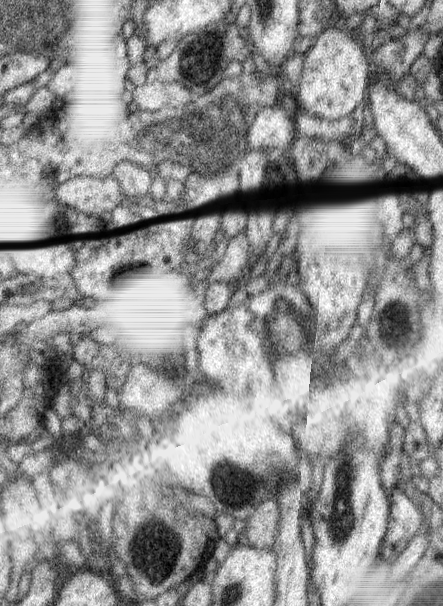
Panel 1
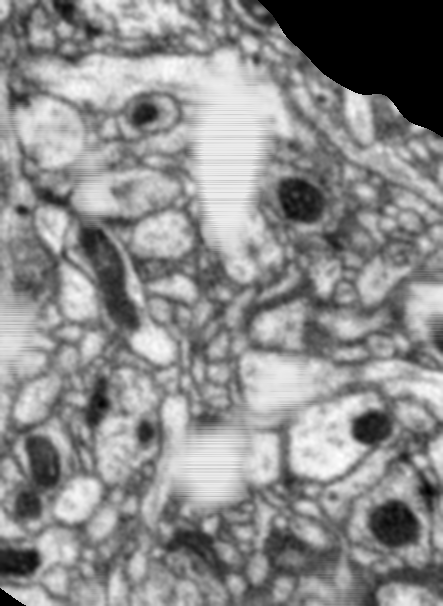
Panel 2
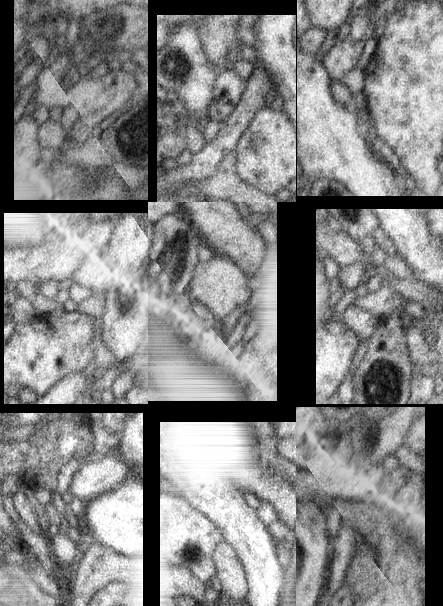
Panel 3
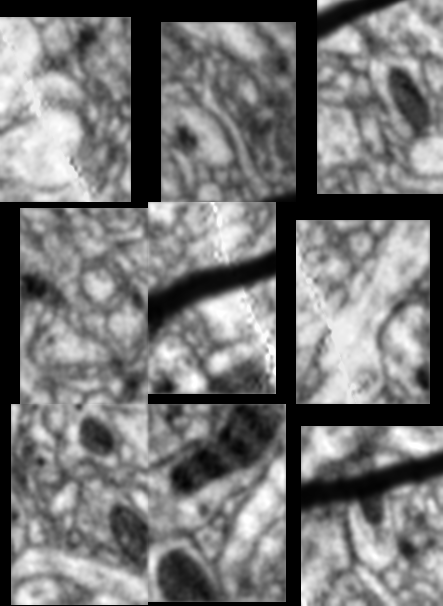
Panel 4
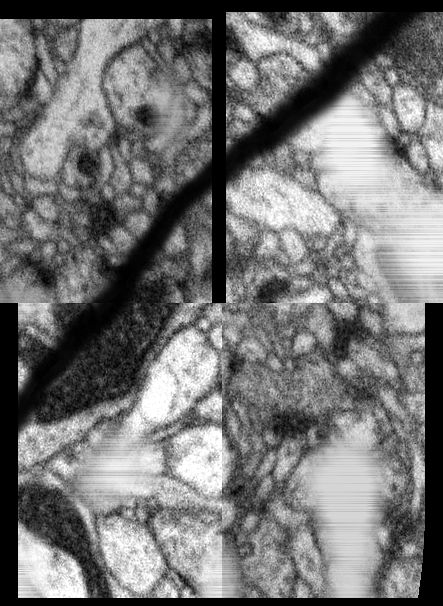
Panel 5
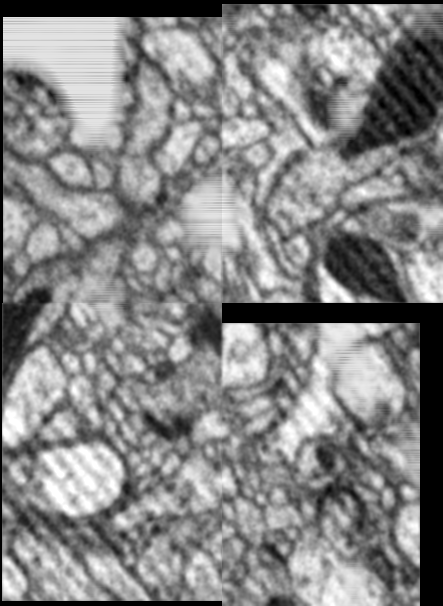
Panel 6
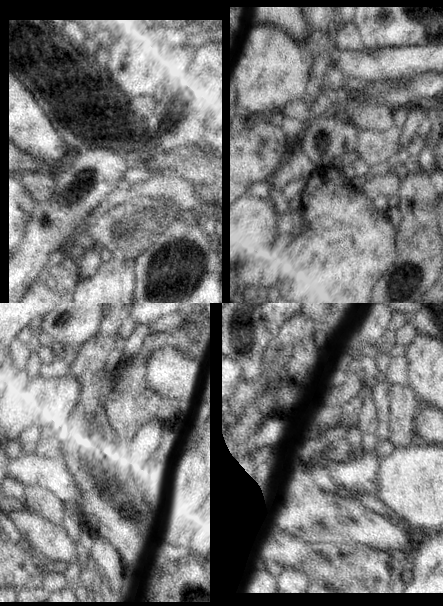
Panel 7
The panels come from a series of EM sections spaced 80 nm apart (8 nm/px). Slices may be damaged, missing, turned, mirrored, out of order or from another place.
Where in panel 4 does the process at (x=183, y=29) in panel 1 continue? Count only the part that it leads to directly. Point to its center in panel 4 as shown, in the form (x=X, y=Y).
(x=198, y=132)

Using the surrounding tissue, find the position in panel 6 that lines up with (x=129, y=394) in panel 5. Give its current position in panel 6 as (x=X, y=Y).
(x=422, y=128)

